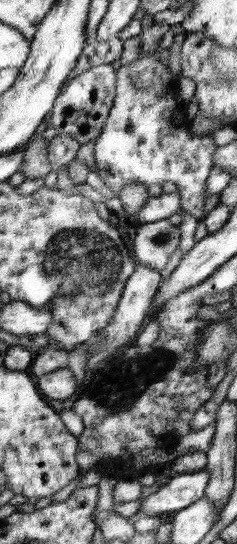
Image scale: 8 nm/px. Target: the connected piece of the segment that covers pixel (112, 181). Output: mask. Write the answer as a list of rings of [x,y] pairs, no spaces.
[[[164,22],[153,23],[153,26],[142,29],[137,37],[141,49],[139,58],[130,65],[121,65],[119,70],[115,71],[115,99],[101,134],[96,139],[93,167],[99,171],[103,181],[115,195],[130,183],[144,183],[147,186],[151,183],[163,184],[165,181],[175,183],[180,192],[180,207],[199,221],[206,200],[206,182],[214,169],[214,153],[217,152],[218,146],[210,134],[197,135],[197,131],[193,131],[193,127],[190,127],[190,109],[178,98],[178,80],[173,79],[169,67],[165,67],[165,64],[161,64],[157,58],[156,52],[161,51],[160,41],[169,29],[171,26]]]

